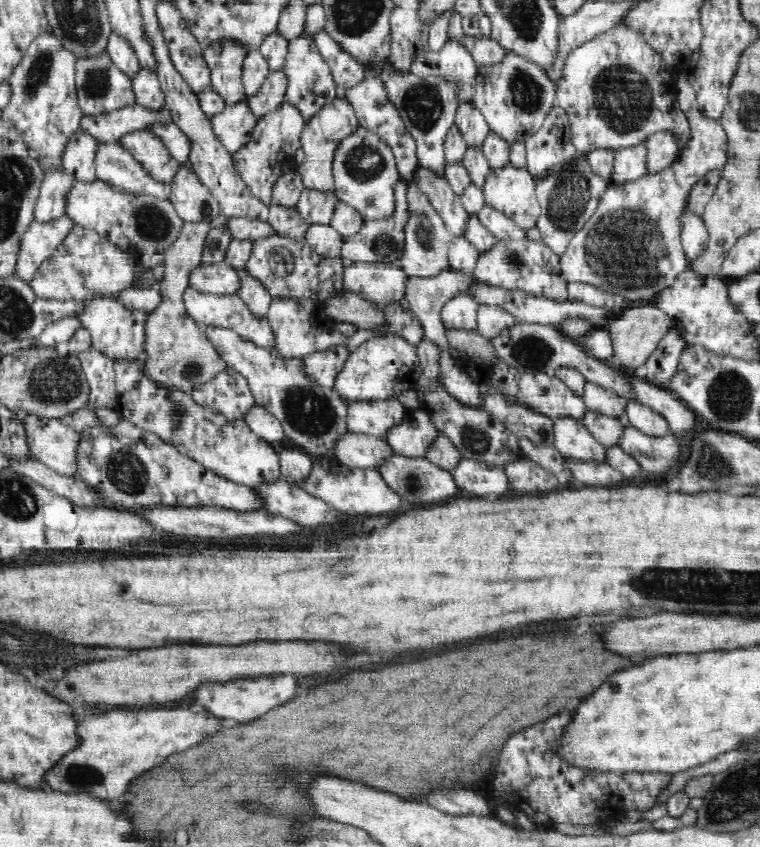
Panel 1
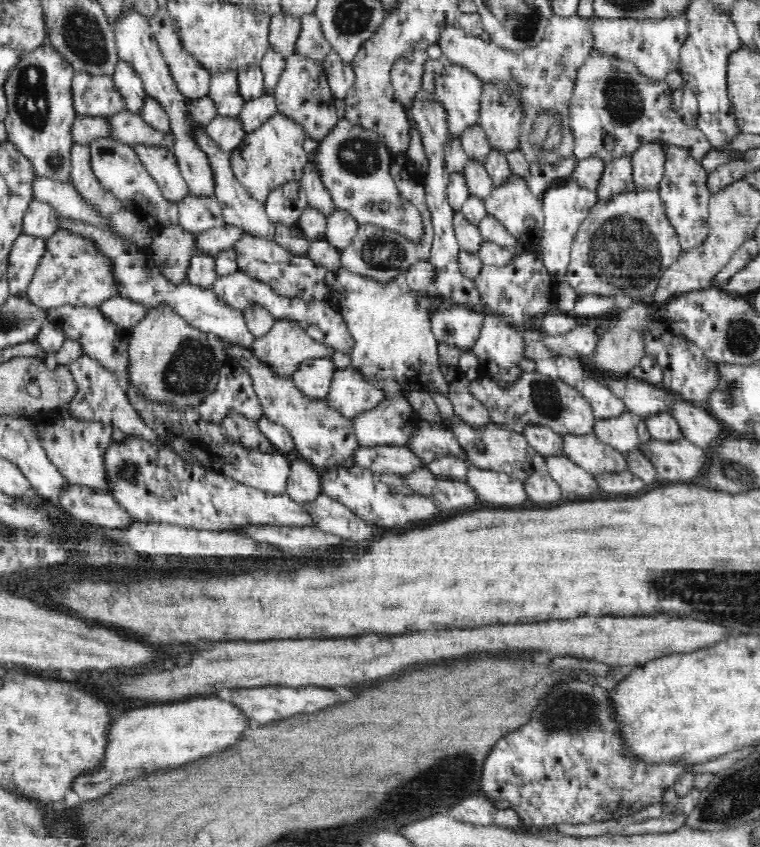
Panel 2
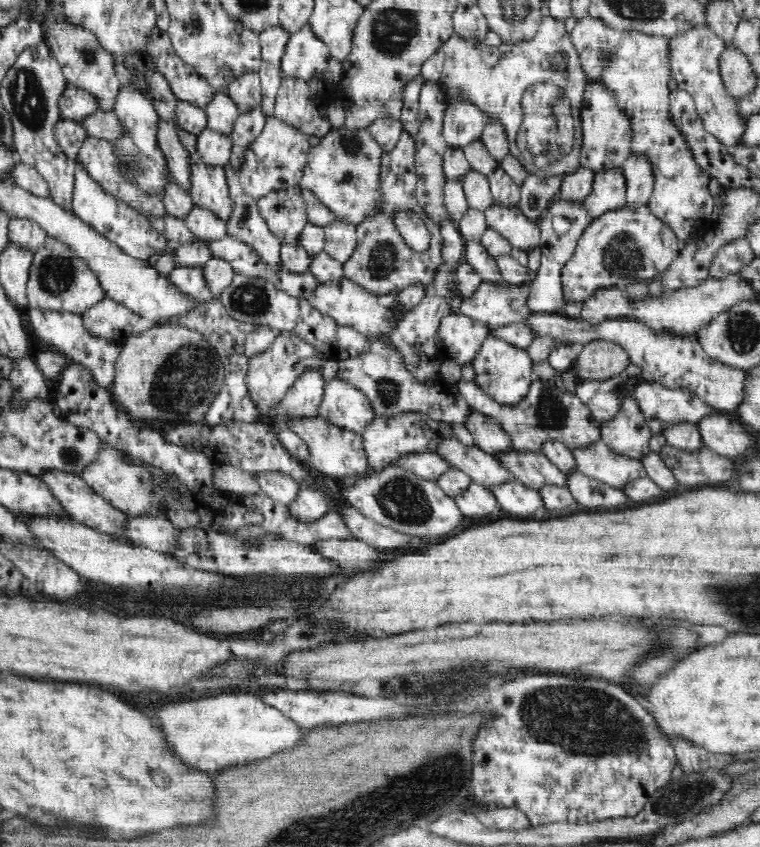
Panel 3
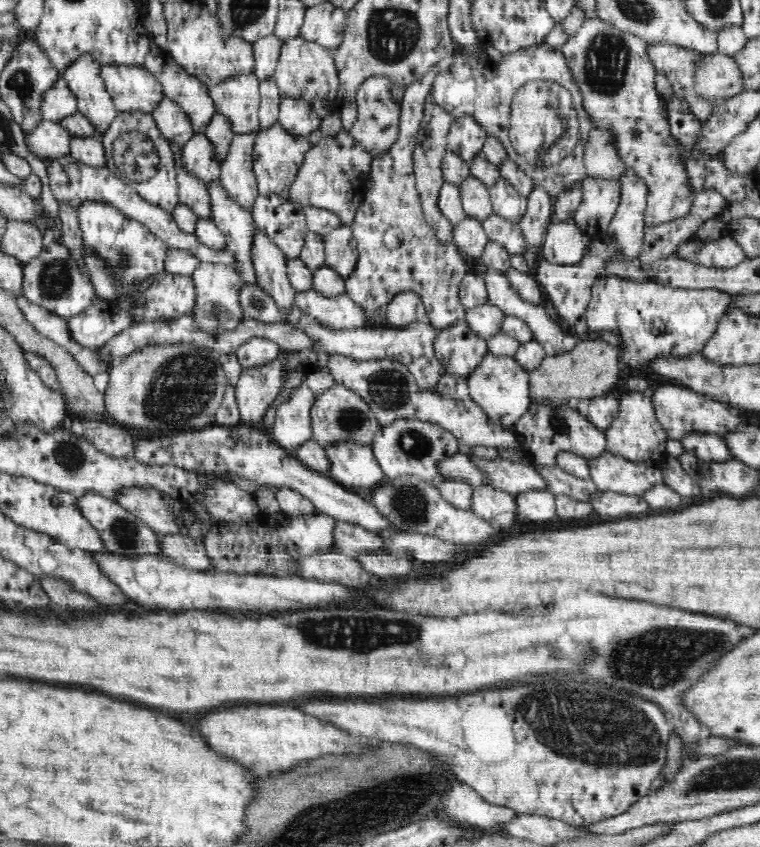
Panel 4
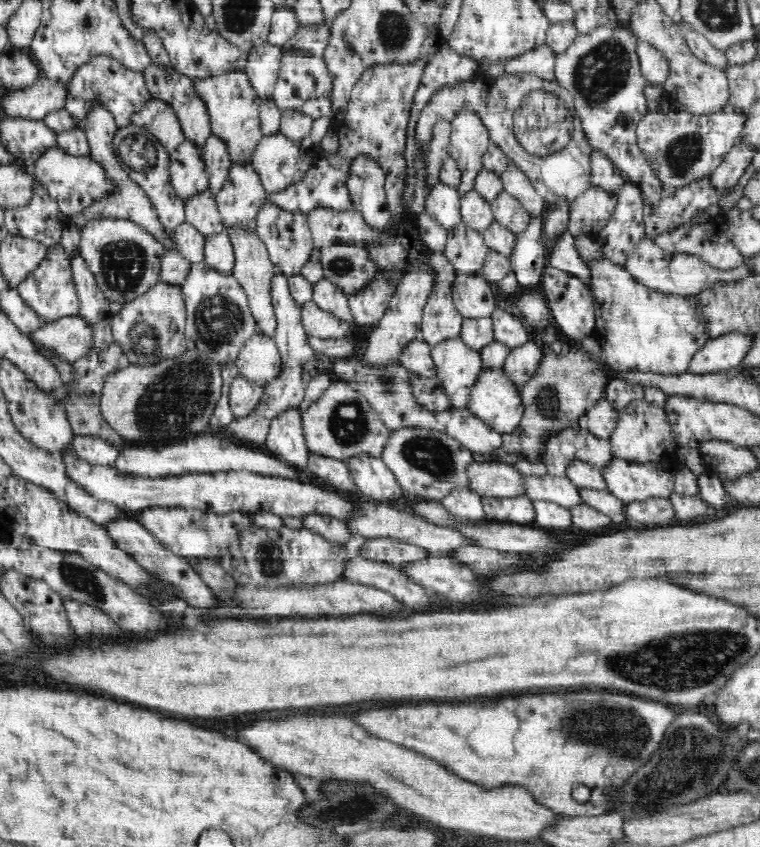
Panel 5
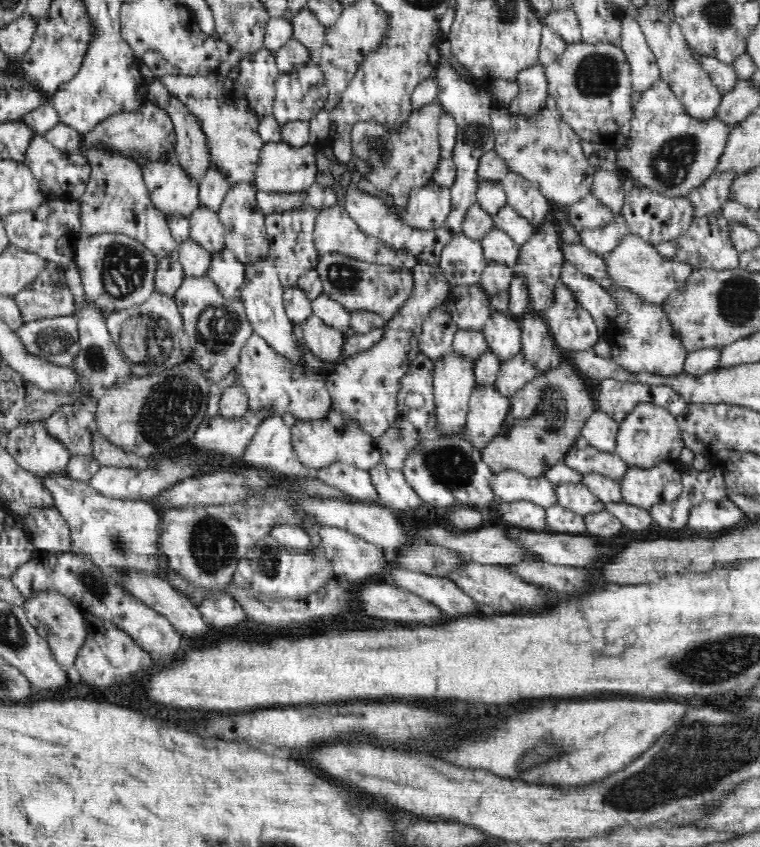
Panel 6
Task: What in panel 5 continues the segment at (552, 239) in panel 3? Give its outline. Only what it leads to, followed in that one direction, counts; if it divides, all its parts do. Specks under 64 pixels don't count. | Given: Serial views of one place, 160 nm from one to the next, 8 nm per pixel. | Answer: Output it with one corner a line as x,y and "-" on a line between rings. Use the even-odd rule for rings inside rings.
568,231
564,232
564,235
557,242
555,242
554,248
551,248
548,251
548,266
556,268
558,271
566,272
570,276
574,277
574,279
580,281
580,283
586,286
587,290
592,293
593,297
592,290
594,290
594,287
592,287
590,270
586,267
586,262
584,262
579,256
574,244
574,237
572,237

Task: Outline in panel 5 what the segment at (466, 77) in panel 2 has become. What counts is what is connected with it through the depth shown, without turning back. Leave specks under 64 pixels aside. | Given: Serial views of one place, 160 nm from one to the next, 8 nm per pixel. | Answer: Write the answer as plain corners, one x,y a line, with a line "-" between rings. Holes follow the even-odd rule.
468,107
461,108
451,120
451,136
449,156
452,157
461,172
461,181
457,186
458,194
464,198
466,194
475,190
476,178
483,169
483,156
491,145
490,134
486,125
482,123
480,115

